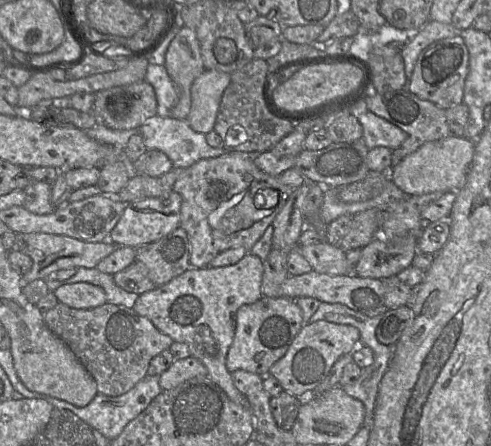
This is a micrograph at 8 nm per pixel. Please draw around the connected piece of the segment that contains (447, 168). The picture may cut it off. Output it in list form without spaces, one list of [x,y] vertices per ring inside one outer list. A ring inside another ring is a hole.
[[[450,135],[446,138],[426,142],[416,151],[407,155],[396,166],[391,167],[389,179],[409,196],[421,196],[434,192],[457,192],[466,183],[467,173],[472,164],[475,142]]]

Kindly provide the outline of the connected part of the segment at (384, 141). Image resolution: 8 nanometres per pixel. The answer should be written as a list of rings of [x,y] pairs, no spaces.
[[[366,102],[361,103],[359,109],[356,117],[363,128],[361,141],[369,149],[382,146],[394,150],[406,140],[403,130],[369,111]]]

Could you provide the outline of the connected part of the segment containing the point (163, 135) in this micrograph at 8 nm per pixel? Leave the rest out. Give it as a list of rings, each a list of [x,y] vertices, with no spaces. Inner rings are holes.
[[[150,117],[139,127],[139,134],[147,149],[162,151],[177,168],[188,168],[201,159],[226,152],[238,152],[210,146],[205,134],[193,130],[186,120],[173,117]]]

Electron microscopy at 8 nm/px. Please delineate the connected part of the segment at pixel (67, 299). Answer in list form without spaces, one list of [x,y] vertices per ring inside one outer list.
[[[87,282],[66,284],[54,290],[60,303],[75,309],[90,309],[107,302],[104,290]]]

